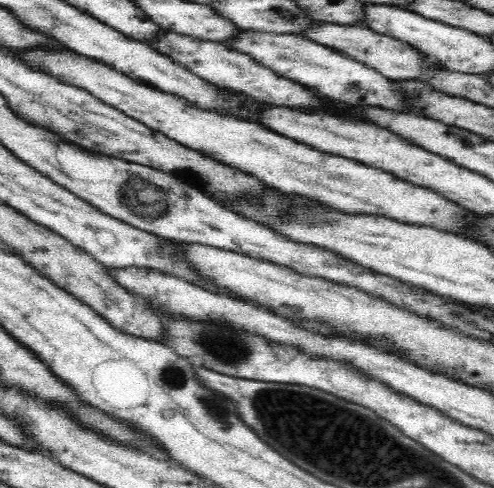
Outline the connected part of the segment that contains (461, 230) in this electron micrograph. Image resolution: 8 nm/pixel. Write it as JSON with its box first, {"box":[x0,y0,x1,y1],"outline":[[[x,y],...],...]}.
{"box":[16,49,478,239],"outline":[[[69,49],[66,52],[28,50],[16,54],[16,57],[36,70],[60,78],[62,82],[88,90],[107,105],[122,110],[129,118],[164,133],[184,146],[258,177],[283,194],[295,194],[342,214],[371,214],[408,226],[435,228],[438,232],[464,239],[474,236],[472,232],[478,224],[475,212],[444,198],[435,190],[412,184],[385,170],[320,151],[261,125],[200,110],[175,94],[164,94],[143,83],[134,82],[109,66],[84,58]]]}

